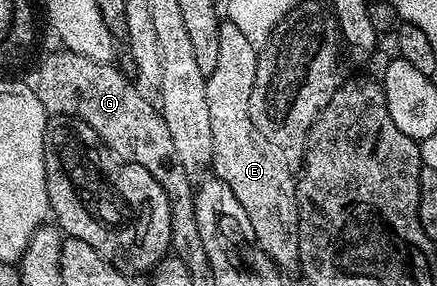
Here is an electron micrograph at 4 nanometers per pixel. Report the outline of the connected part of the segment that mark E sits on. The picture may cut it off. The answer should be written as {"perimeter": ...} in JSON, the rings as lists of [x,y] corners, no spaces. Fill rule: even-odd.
{"perimeter":[[[225,22],[219,30],[219,62],[215,70],[207,77],[207,110],[211,114],[211,138],[213,139],[213,162],[211,165],[216,179],[231,186],[231,194],[239,198],[239,206],[247,210],[247,218],[251,218],[251,226],[255,230],[256,247],[269,255],[269,259],[278,266],[296,269],[299,258],[299,238],[297,237],[297,180],[288,164],[281,158],[281,153],[268,144],[255,130],[251,122],[251,86],[255,86],[255,66],[258,49],[247,42],[235,25]]]}

